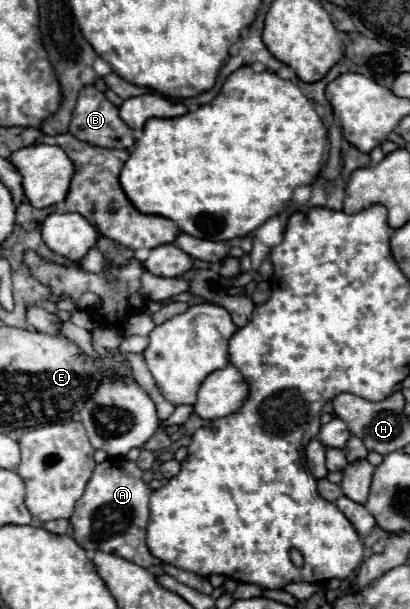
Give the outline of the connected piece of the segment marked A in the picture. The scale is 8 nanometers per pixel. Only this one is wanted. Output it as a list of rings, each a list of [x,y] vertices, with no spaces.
[[[110,457],[102,461],[84,495],[78,499],[74,515],[70,517],[74,539],[86,551],[104,551],[116,553],[140,567],[148,568],[150,565],[161,565],[162,561],[152,557],[146,547],[146,525],[148,525],[148,499],[152,489],[142,481],[142,471],[134,461],[124,457]]]

